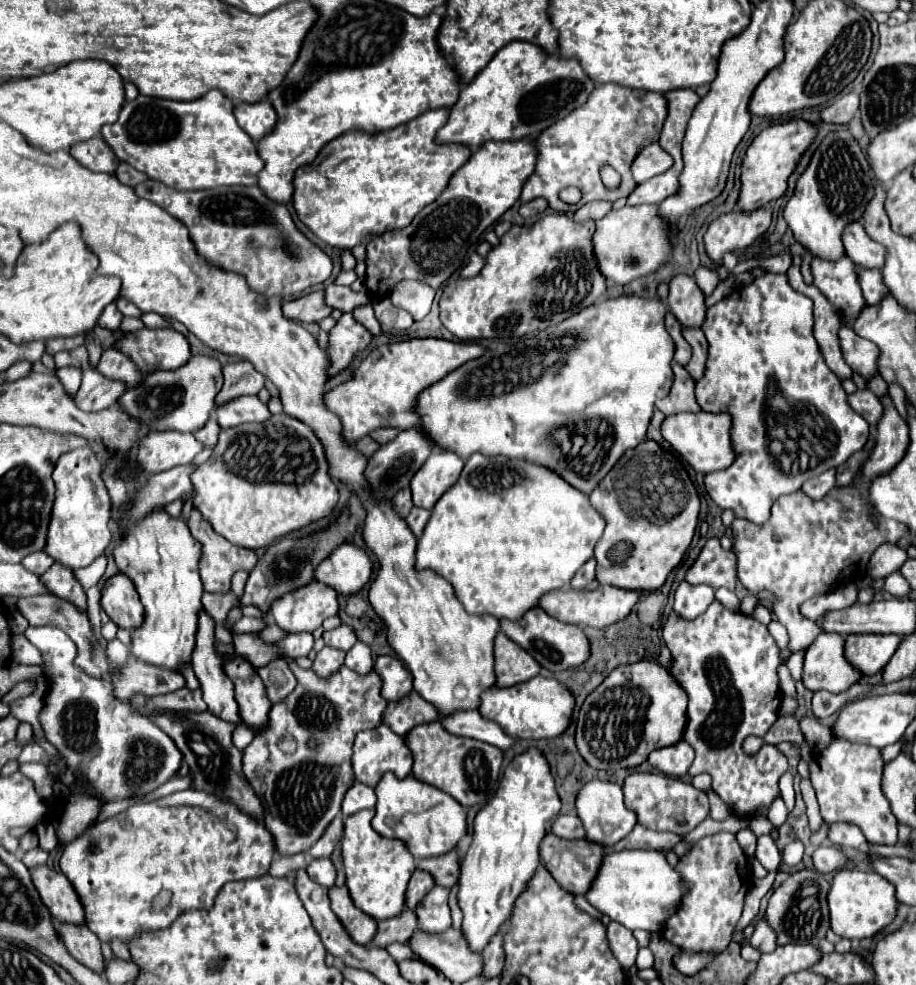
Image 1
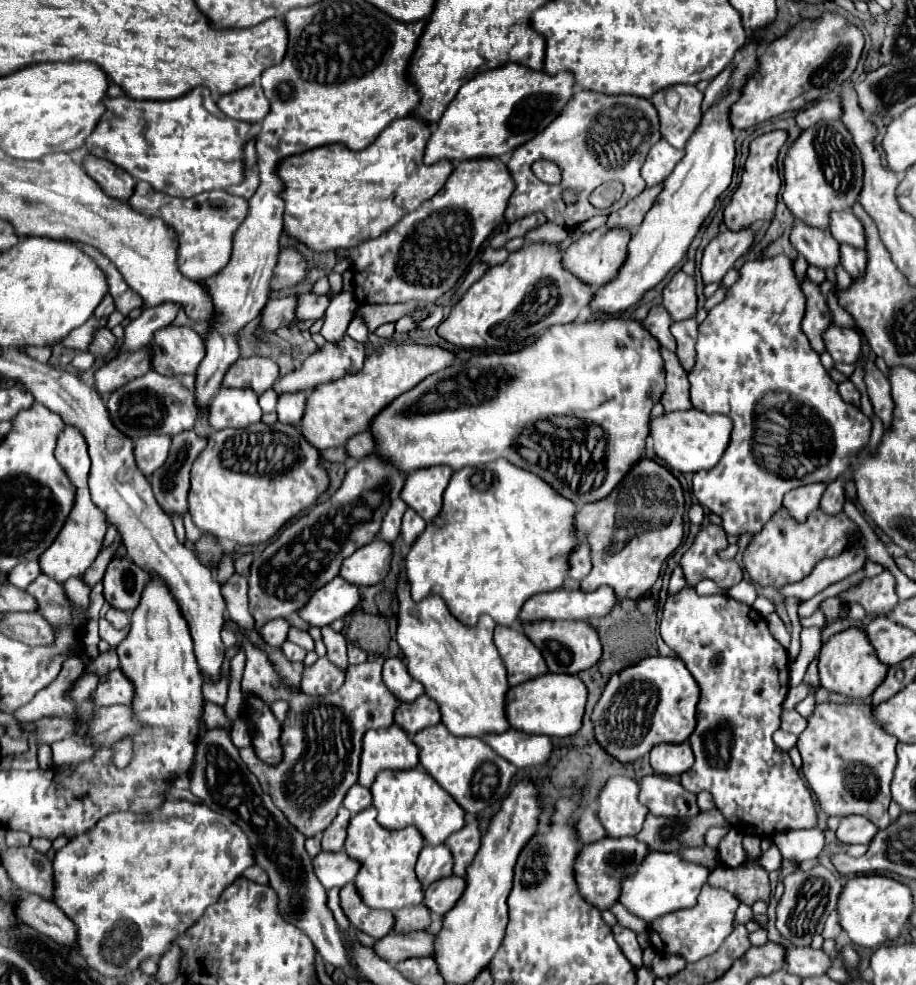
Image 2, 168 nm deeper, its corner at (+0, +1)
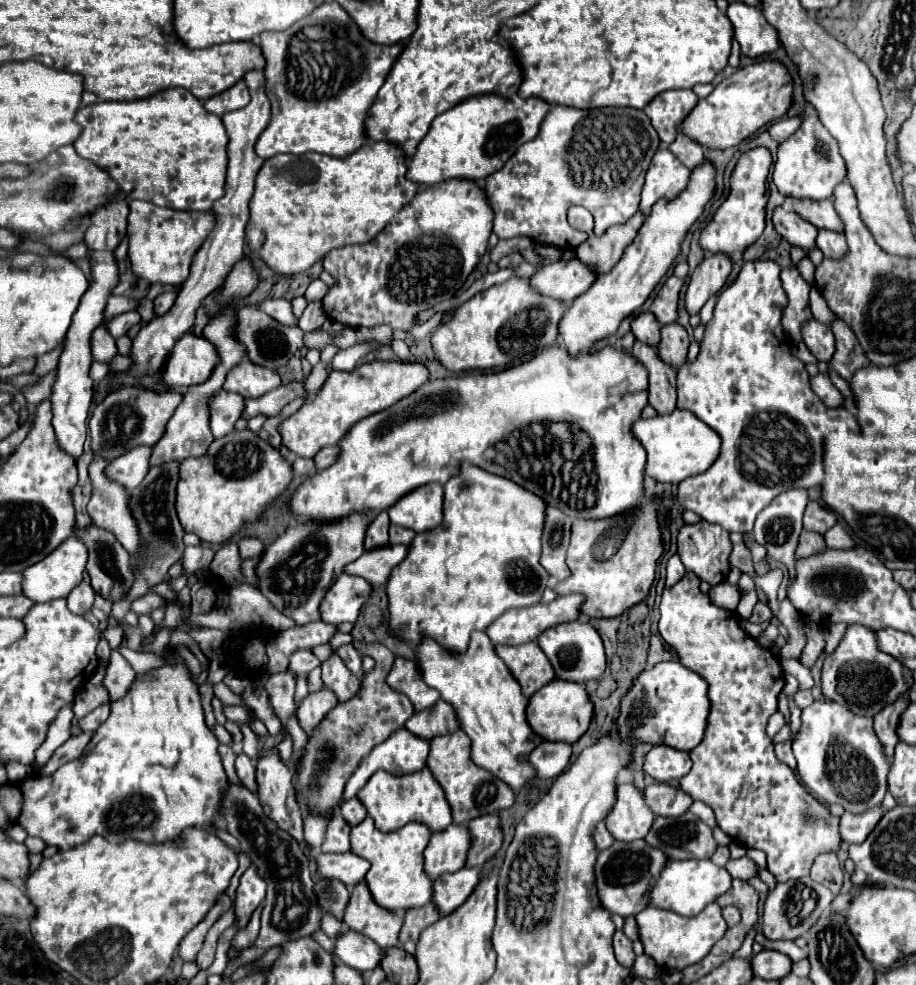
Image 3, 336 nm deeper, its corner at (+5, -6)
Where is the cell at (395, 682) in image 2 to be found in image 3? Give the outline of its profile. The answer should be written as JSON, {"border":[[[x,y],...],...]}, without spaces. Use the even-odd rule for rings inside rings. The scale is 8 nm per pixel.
{"border":[[[396,657],[392,671],[388,675],[388,683],[396,691],[408,695],[408,699],[412,701],[416,711],[430,709],[432,703],[436,703],[440,699],[440,693],[424,683],[420,667],[418,667],[416,661]]]}

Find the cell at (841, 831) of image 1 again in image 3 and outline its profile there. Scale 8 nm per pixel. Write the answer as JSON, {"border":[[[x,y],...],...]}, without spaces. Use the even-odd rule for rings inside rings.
{"border":[[[880,805],[864,811],[864,813],[858,813],[858,815],[846,811],[842,815],[842,821],[840,821],[842,841],[862,843],[870,835],[870,831],[876,827],[876,823],[882,819],[882,815],[884,815],[884,809]]]}

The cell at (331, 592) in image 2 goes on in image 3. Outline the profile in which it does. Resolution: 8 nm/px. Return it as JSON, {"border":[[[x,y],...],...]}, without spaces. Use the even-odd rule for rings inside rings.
{"border":[[[348,573],[340,575],[340,579],[336,579],[328,595],[322,599],[320,605],[322,621],[334,625],[344,621],[354,623],[360,615],[362,605],[370,599],[370,593],[372,593],[372,585],[366,579]]]}

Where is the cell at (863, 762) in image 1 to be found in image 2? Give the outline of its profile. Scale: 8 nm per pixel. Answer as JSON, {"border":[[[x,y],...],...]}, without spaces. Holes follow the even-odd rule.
{"border":[[[817,704],[813,716],[809,718],[805,732],[799,736],[797,748],[803,758],[801,772],[807,778],[821,812],[825,816],[837,816],[837,818],[851,816],[851,814],[865,816],[879,830],[885,830],[891,824],[887,808],[891,804],[889,780],[891,780],[891,774],[895,768],[895,746],[897,746],[897,740],[893,740],[893,736],[881,732],[881,728],[877,728],[877,724],[873,724],[873,718],[869,716],[869,706]]]}

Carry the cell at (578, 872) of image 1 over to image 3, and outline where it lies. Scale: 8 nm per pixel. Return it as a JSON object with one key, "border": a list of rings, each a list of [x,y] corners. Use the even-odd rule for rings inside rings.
{"border":[[[642,839],[630,843],[614,841],[612,847],[598,853],[598,861],[596,861],[596,887],[598,887],[598,897],[602,907],[622,917],[630,917],[644,911],[648,907],[650,891],[656,879],[660,877],[660,873],[664,871],[666,863],[668,857],[660,849],[650,847]]]}

